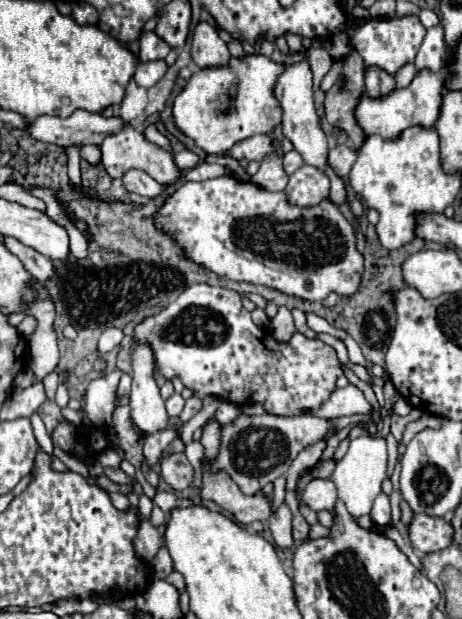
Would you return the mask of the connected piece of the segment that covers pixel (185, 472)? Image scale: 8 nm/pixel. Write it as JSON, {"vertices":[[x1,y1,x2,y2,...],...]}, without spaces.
{"vertices":[[166,453,160,461,162,477,172,489,186,489,192,483,192,465,184,453]]}

